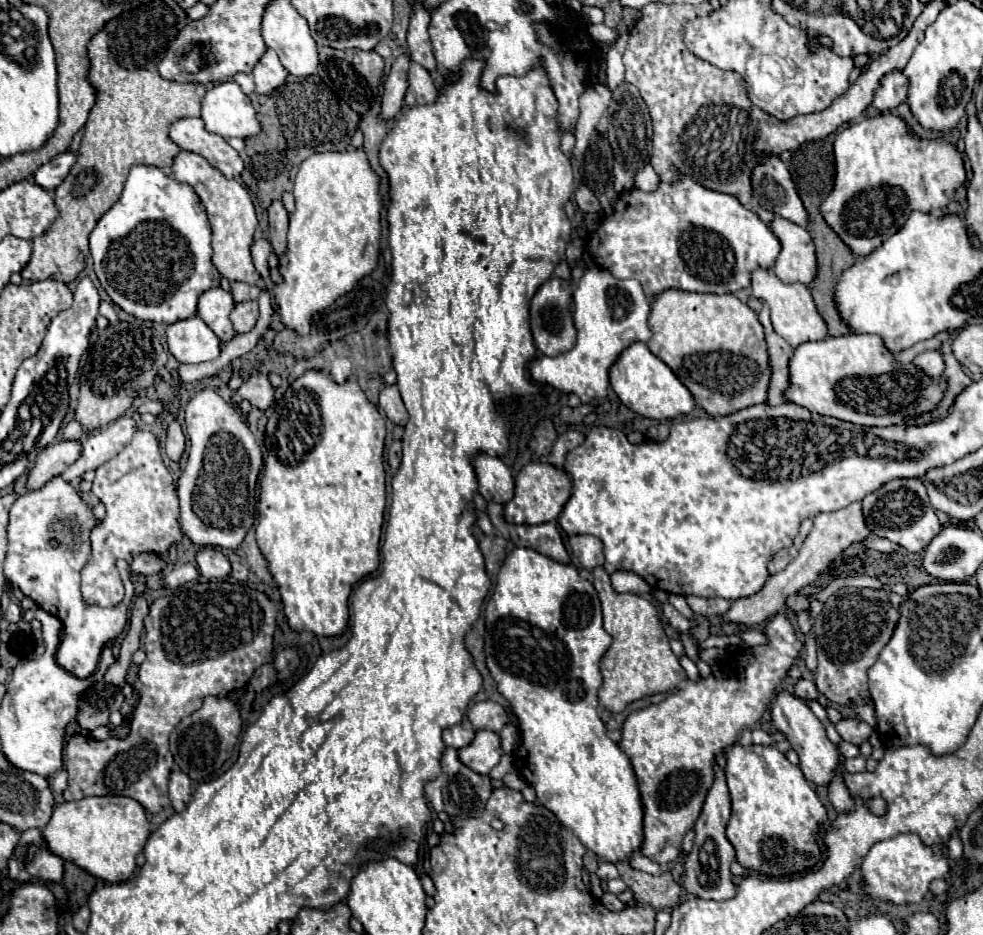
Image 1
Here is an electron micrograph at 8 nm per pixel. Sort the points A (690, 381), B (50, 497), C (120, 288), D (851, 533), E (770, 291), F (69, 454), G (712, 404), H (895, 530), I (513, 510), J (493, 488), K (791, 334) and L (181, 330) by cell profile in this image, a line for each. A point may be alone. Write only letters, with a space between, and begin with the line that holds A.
A G
B
C
D
E K
F
H
I
J
L

